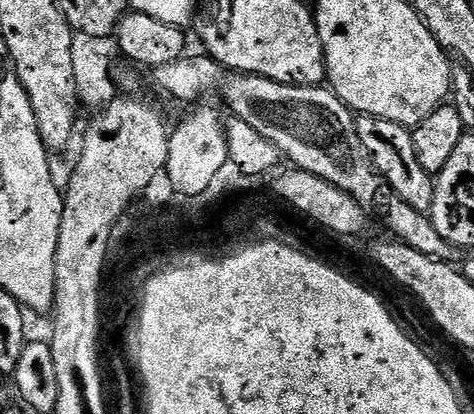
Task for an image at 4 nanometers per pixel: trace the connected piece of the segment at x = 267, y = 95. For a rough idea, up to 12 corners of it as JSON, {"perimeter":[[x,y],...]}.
{"perimeter":[[208,54],[153,69],[174,100],[218,92],[295,169],[391,237],[456,252],[364,150],[326,86],[231,74]]}

